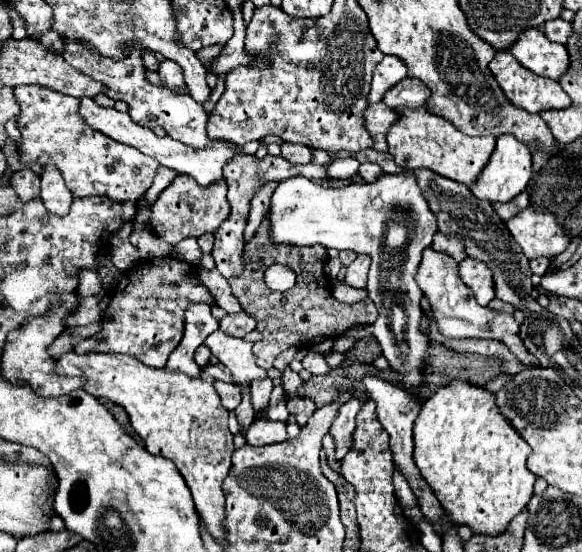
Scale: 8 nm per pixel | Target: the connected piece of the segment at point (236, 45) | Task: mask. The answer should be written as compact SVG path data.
M234 16L234 36L222 46L222 52L210 62L208 72L216 74L216 76L224 76L226 72L230 72L232 68L240 66L240 64L254 64L254 58L250 58L244 52L244 36L246 36L246 24L244 24L244 16Z

